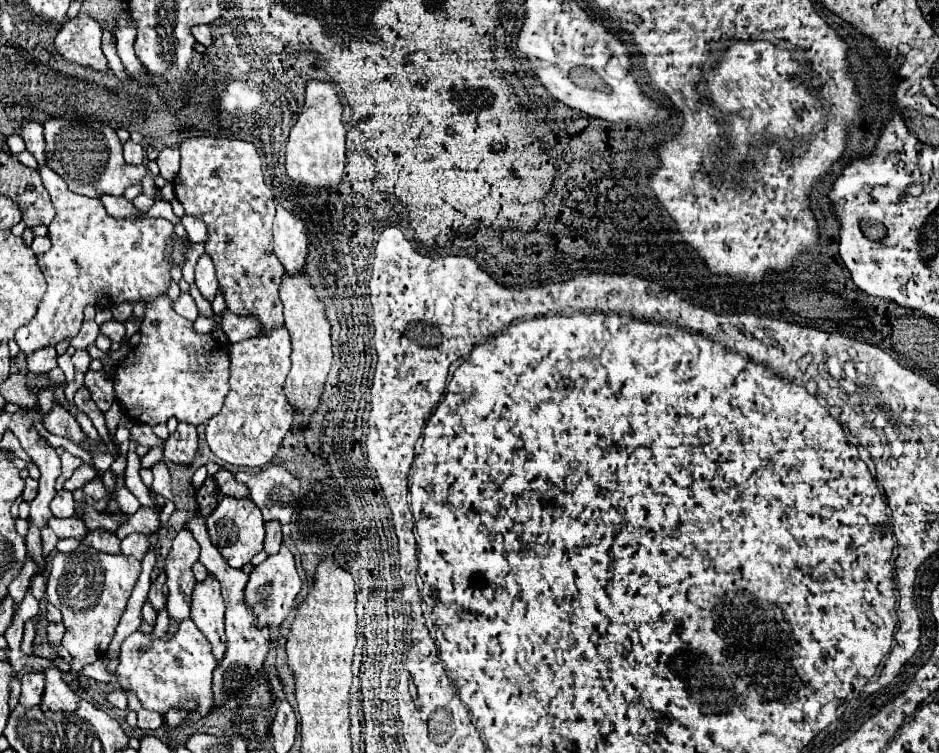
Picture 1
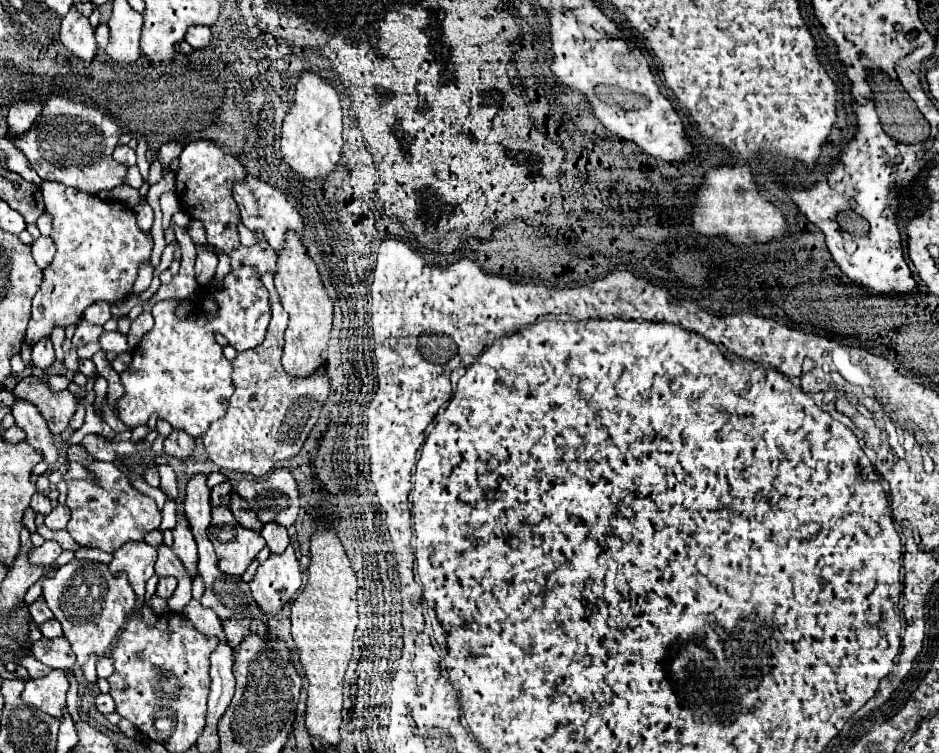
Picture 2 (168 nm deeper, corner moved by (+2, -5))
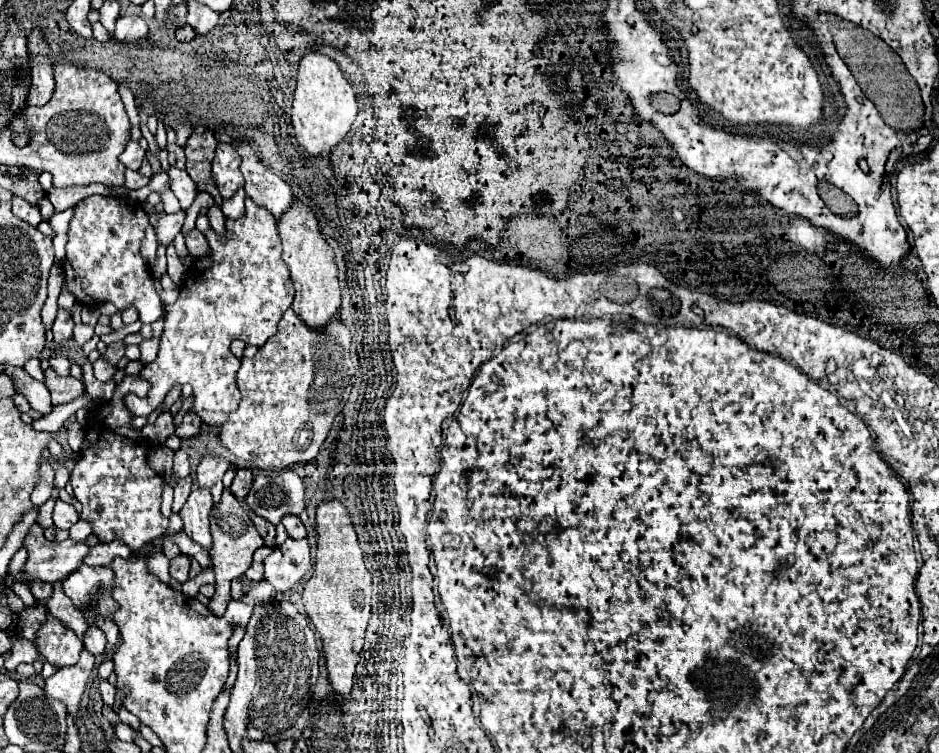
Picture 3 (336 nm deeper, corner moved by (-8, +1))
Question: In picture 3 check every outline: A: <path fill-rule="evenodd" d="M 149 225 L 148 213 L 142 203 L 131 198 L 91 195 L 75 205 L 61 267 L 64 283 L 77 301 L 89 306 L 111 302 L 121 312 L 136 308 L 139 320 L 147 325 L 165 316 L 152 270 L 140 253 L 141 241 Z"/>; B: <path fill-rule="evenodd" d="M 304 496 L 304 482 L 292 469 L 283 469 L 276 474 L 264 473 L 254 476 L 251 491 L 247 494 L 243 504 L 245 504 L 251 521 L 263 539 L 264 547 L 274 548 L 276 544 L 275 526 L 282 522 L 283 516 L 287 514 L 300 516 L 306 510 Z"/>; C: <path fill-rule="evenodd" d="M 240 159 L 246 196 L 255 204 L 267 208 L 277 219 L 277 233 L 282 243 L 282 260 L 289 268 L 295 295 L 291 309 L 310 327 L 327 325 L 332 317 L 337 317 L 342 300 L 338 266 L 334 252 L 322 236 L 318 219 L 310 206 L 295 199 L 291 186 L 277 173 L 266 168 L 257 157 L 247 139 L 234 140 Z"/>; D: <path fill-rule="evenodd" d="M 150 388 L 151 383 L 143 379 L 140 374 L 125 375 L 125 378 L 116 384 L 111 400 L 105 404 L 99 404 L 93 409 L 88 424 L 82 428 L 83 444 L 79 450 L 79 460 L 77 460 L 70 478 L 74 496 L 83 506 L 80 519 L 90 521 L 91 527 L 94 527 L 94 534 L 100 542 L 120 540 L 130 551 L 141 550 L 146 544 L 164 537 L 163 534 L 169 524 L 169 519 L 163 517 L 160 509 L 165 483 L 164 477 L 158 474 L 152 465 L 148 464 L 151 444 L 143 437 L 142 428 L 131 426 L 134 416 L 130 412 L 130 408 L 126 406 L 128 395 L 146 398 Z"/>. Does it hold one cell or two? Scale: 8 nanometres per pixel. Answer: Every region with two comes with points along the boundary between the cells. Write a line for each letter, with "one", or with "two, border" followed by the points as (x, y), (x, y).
A: one
B: two, border (247, 510), (249, 509), (263, 517), (274, 526)
C: two, border (296, 199), (287, 209), (277, 219)
D: one

